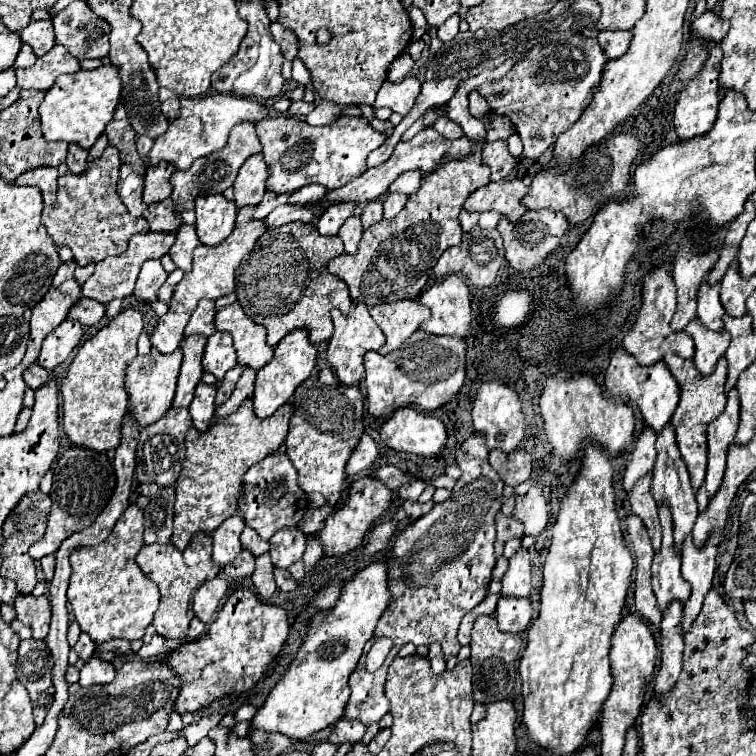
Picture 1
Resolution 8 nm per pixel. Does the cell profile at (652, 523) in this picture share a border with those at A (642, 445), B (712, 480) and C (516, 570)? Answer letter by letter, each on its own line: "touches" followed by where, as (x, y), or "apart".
A: touches (639, 481)
B: apart
C: apart

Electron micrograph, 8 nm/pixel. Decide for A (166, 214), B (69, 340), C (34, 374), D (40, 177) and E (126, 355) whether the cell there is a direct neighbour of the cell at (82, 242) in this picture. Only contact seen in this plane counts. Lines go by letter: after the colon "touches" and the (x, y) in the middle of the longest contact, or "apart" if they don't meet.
A: touches (147, 221)
B: apart
C: apart
D: touches (55, 195)
E: apart

